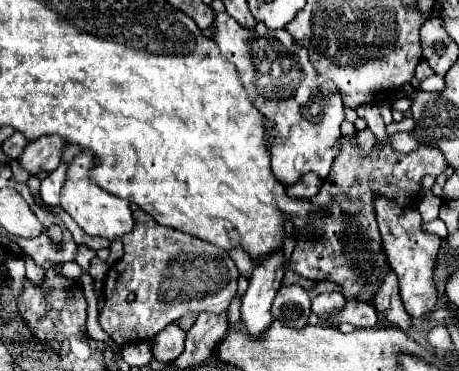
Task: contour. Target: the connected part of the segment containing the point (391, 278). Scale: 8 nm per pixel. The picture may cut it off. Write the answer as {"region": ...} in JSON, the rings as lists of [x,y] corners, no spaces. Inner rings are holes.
{"region":[[[388,268],[382,286],[378,288],[376,296],[376,310],[388,318],[388,322],[400,326],[402,330],[410,328],[410,316],[406,314],[400,298],[400,288],[398,288],[398,278],[392,268]]]}

